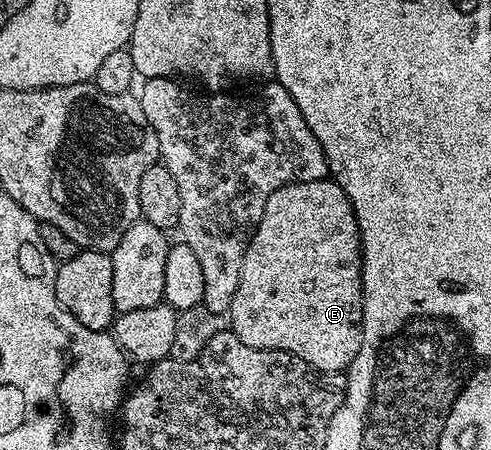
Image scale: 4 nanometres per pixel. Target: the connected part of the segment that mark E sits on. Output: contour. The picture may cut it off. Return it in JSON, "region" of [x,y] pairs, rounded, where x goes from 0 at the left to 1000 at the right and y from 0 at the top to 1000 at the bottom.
{"region":[[[664,396],[642,404],[591,404],[546,436],[546,453],[538,453],[538,480],[530,480],[530,498],[517,509],[517,522],[509,527],[509,540],[497,560],[497,587],[489,596],[489,640],[481,640],[481,658],[473,658],[464,713],[466,731],[477,736],[483,751],[497,756],[505,773],[568,778],[595,791],[611,791],[611,800],[625,804],[635,820],[666,836],[711,824],[737,762],[737,536],[721,464],[709,436],[701,436],[701,418],[692,418],[692,409]]]}

